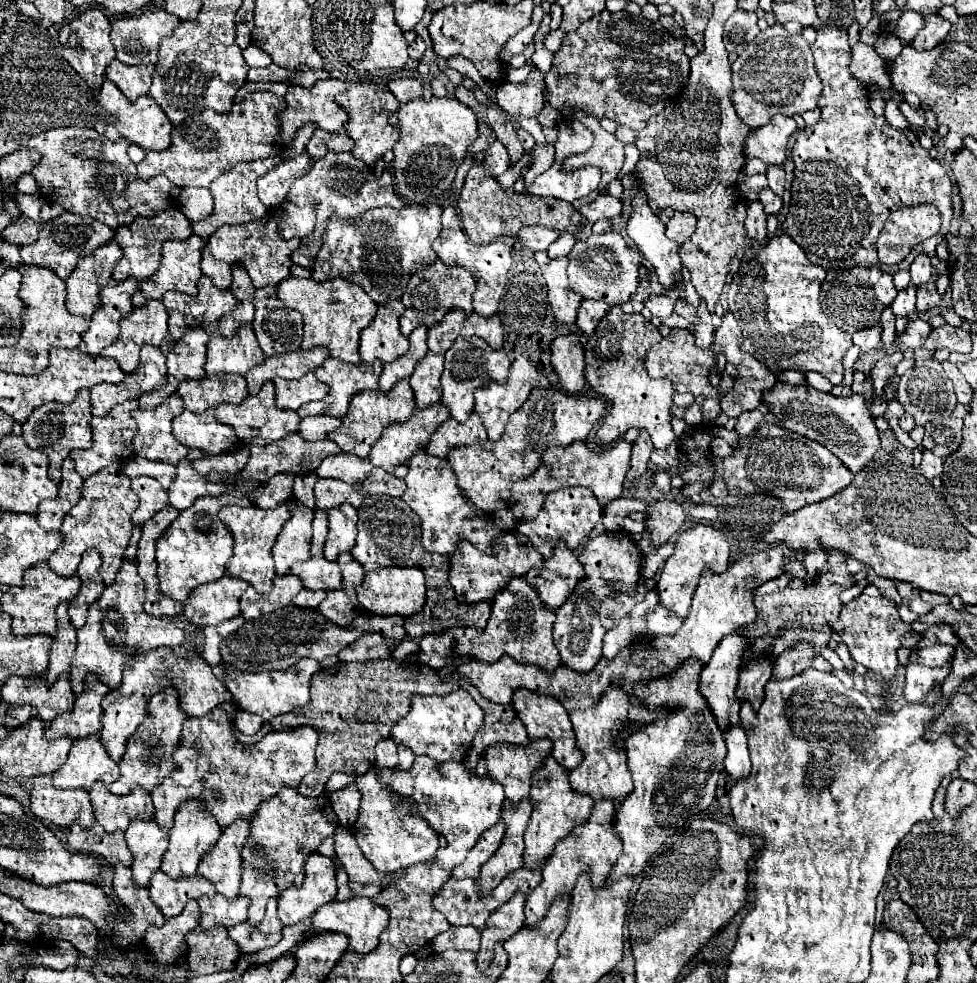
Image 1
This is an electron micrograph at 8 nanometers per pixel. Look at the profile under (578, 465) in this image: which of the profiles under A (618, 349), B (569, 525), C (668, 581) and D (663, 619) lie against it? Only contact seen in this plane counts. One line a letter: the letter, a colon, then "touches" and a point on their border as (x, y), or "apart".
A: touches (610, 444)
B: touches (559, 489)
C: apart
D: apart

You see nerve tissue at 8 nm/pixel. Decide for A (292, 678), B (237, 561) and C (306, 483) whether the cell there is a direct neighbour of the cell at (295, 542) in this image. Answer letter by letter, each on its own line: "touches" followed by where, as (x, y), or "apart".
A: apart
B: touches (277, 537)
C: touches (303, 503)

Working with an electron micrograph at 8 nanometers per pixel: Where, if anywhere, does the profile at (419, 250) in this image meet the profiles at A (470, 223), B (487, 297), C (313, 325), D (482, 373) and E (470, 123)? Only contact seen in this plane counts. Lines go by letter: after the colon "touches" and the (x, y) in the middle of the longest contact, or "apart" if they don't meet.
A: apart
B: touches (438, 234)
C: touches (348, 281)
D: apart
E: touches (422, 204)

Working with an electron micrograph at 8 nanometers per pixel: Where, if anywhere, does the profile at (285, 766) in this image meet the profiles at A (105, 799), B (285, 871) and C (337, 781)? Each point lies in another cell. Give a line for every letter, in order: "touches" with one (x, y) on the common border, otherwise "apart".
A: touches (152, 805)
B: touches (271, 797)
C: apart

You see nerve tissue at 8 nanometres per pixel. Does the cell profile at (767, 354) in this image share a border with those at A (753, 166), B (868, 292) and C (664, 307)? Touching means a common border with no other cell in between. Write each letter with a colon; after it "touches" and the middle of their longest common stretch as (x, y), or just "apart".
A: apart
B: touches (820, 292)
C: apart

